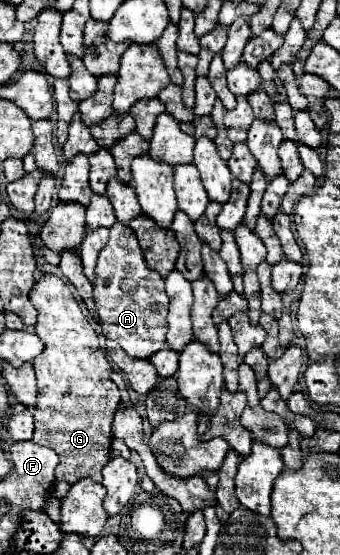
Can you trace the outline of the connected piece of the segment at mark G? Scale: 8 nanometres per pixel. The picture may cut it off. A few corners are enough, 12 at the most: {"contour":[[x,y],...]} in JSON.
{"contour":[[70,288],[30,292],[34,442],[56,480],[102,480],[120,390]]}

